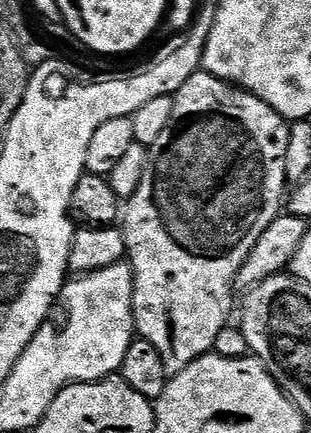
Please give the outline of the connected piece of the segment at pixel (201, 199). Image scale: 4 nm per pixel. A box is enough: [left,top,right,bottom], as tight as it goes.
[123,70,289,374]

